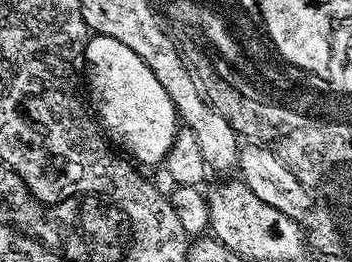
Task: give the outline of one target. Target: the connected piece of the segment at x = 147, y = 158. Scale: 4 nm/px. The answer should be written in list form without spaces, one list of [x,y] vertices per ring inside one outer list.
[[[91,35],[87,38],[83,60],[85,68],[90,72],[90,78],[95,82],[94,98],[98,104],[99,113],[102,113],[103,121],[106,122],[107,129],[110,129],[109,133],[112,135],[114,144],[132,162],[138,163],[140,166],[155,165],[158,161],[159,164],[166,162],[167,152],[173,147],[181,122],[169,95],[165,93],[165,87],[161,87],[161,83],[157,83],[157,75],[153,75],[153,71],[149,71],[149,67],[145,67],[141,55],[129,51],[129,47],[125,47],[125,43],[117,43],[117,39]]]

